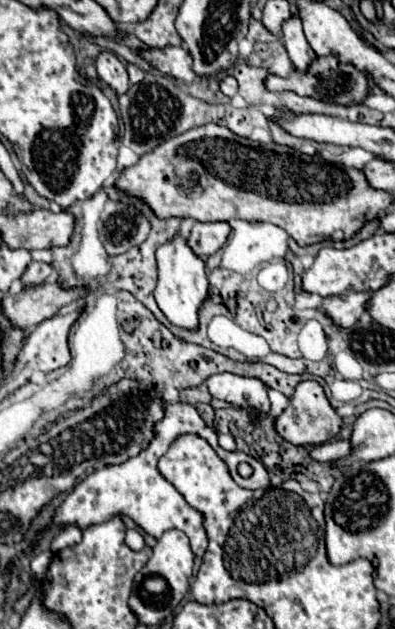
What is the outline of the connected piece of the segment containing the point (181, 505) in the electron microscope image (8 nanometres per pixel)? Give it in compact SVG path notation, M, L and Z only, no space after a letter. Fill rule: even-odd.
M167 403L167 411L163 421L157 425L157 437L153 439L153 443L149 445L149 449L145 449L145 453L121 463L121 465L113 465L113 467L105 467L105 469L97 469L95 473L91 473L85 481L81 481L73 493L65 499L63 507L57 509L55 513L55 523L59 525L79 525L81 529L93 525L93 523L101 523L101 521L109 521L109 517L113 515L129 515L145 533L153 535L153 537L161 537L163 531L167 529L181 529L187 533L187 537L191 539L191 549L195 555L203 555L207 549L207 533L205 533L205 515L199 513L197 509L193 509L183 495L175 489L173 483L169 483L161 473L159 473L159 459L165 455L165 451L181 437L181 435L199 435L203 437L213 451L223 459L223 463L229 467L229 473L233 477L233 481L239 487L245 489L267 489L270 487L270 478L267 475L267 469L261 465L261 461L257 461L251 455L239 453L239 451L225 451L217 445L217 433L207 427L201 419L201 415L197 413L197 409L191 403ZM245 461L253 467L253 475L249 479L239 477L237 473L237 465Z

